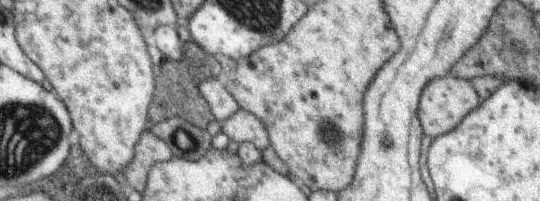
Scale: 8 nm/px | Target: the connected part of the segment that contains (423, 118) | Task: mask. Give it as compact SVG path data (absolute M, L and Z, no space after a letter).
M450 73L446 77L432 80L432 84L428 84L424 88L418 108L423 135L436 138L451 132L472 110L480 105L481 101L473 84L467 79L456 77Z

